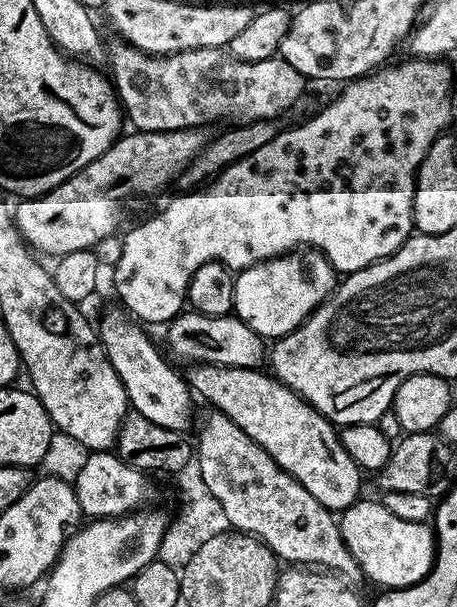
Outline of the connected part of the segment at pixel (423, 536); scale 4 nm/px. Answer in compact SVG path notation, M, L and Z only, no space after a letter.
M358 498L346 511L340 512L339 522L341 536L347 545L347 549L355 557L362 576L373 583L378 583L381 589L400 589L409 587L412 583L418 583L424 579L433 567L435 558L435 531L428 522L416 523L415 521L403 521L395 517L395 513L385 508L384 502L373 499Z

